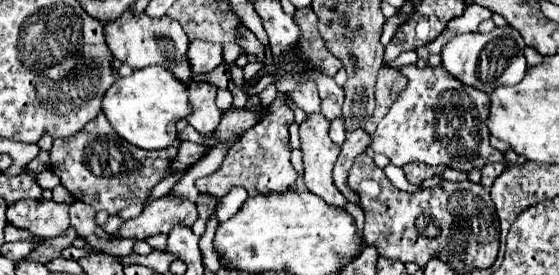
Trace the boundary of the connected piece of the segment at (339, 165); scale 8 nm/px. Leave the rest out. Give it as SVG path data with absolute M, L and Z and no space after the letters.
M357 129L357 131L349 131L347 133L347 141L343 143L343 149L341 149L341 157L337 159L335 163L335 169L333 169L333 181L337 185L337 189L347 197L347 201L351 203L359 203L357 201L357 195L351 191L351 187L347 185L347 173L355 161L357 155L365 153L369 145L369 135L363 131L363 129Z

